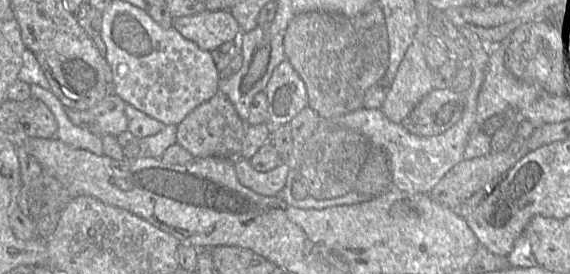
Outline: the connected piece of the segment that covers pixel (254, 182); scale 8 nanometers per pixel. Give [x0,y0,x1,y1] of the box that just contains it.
[234,158,289,196]

